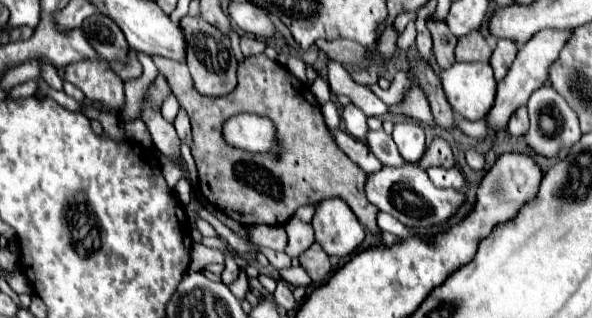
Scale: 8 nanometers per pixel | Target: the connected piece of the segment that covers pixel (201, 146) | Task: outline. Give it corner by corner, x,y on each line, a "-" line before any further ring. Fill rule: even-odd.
264,53
254,55
250,59
244,59
244,63
240,63
238,87
230,95
204,97
196,91
186,63
178,63
178,61
172,61
166,57
158,57
158,55
152,57
152,61
156,63
158,71
168,79
172,93
176,95
180,107
190,117
192,155
194,155
194,161
196,161
196,167
200,173
200,191
208,203
212,203
216,209
220,209
222,213
226,213
228,217
232,217
240,225
258,225
258,223
284,225
294,215
294,211
302,205
318,203
324,197
342,197
350,205
350,209
356,213
358,221
364,227
368,227
372,233
378,233
378,229
376,229
376,211
378,209
372,203
368,203
368,199
364,195
364,183
366,183
368,173
360,171
360,167
356,167
356,163
350,163
350,159
344,155
344,151
340,151
340,147
336,147
336,141
332,139
332,133
324,123
320,103
316,101
316,97
312,95
308,85
304,85
300,79
296,79
284,65
268,59
-
244,111
266,115
276,123
278,139
284,147
284,153
278,161
272,155
252,155
252,153
246,153
242,149
234,149
234,147
224,143
222,123
228,117
232,117
236,113
244,113

